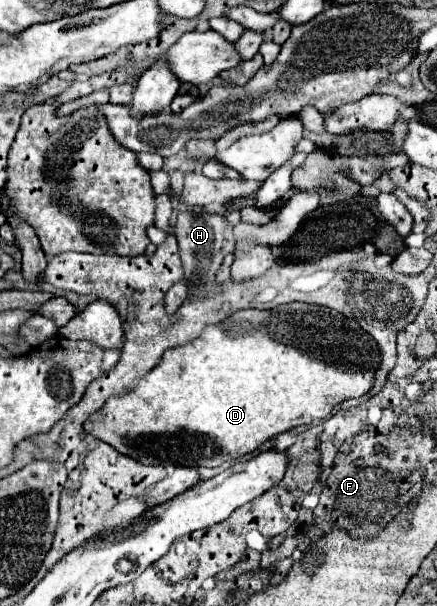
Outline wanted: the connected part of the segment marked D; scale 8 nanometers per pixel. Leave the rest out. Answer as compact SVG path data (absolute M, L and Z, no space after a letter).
M287 303L287 305L281 305L281 307L269 309L269 311L243 309L243 311L233 313L231 317L227 317L223 323L207 327L203 331L203 335L197 337L195 341L191 341L191 343L187 343L183 347L173 347L173 349L165 351L161 363L149 375L145 375L139 381L139 387L135 387L127 395L119 395L119 397L107 399L105 407L101 411L93 413L85 421L85 431L91 433L97 439L109 443L119 453L141 461L143 465L219 467L225 461L239 459L243 455L253 453L261 443L273 439L275 435L279 435L283 431L289 431L293 427L309 425L309 423L315 423L319 419L325 419L335 405L339 405L339 403L343 403L347 399L361 397L361 395L369 393L373 383L375 383L375 371L379 369L379 363L381 363L381 355L379 355L379 347L377 347L375 339L371 339L371 335L367 331L363 331L357 321L353 321L353 319L341 315L339 311L329 309L329 307L319 307L319 305L309 305L309 303Z

